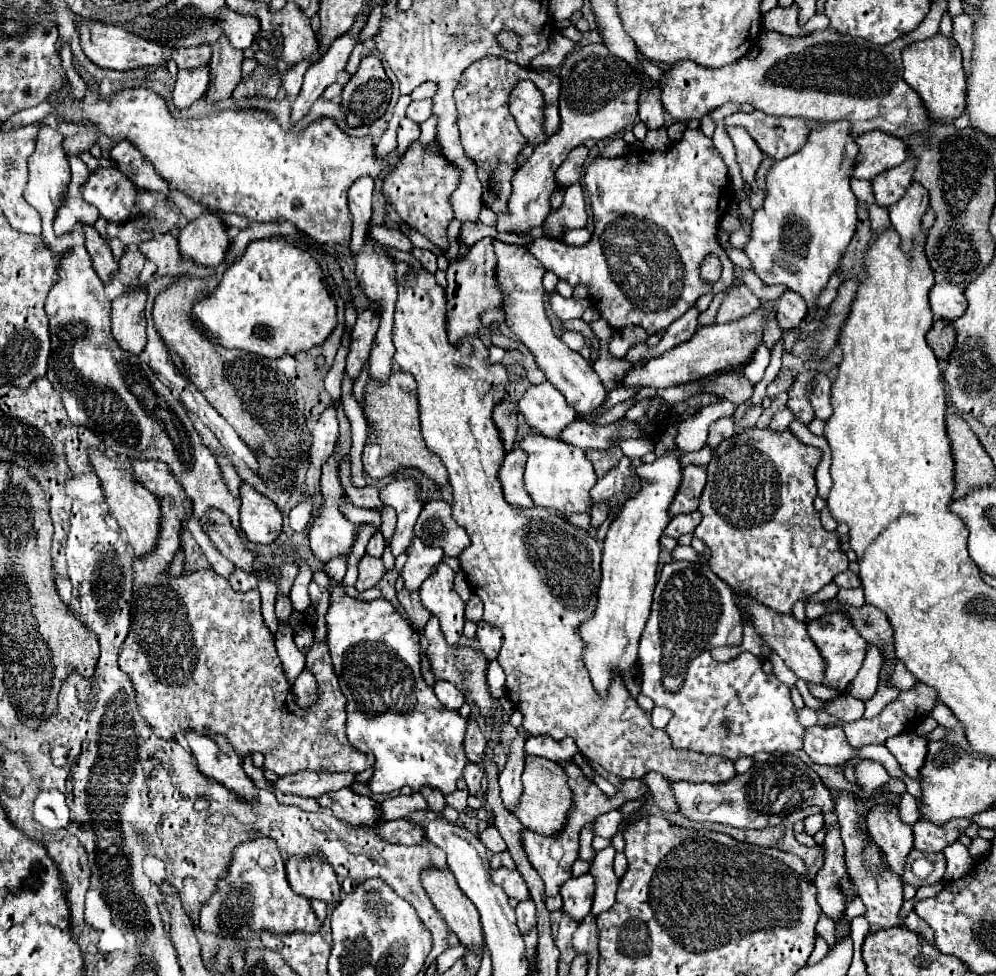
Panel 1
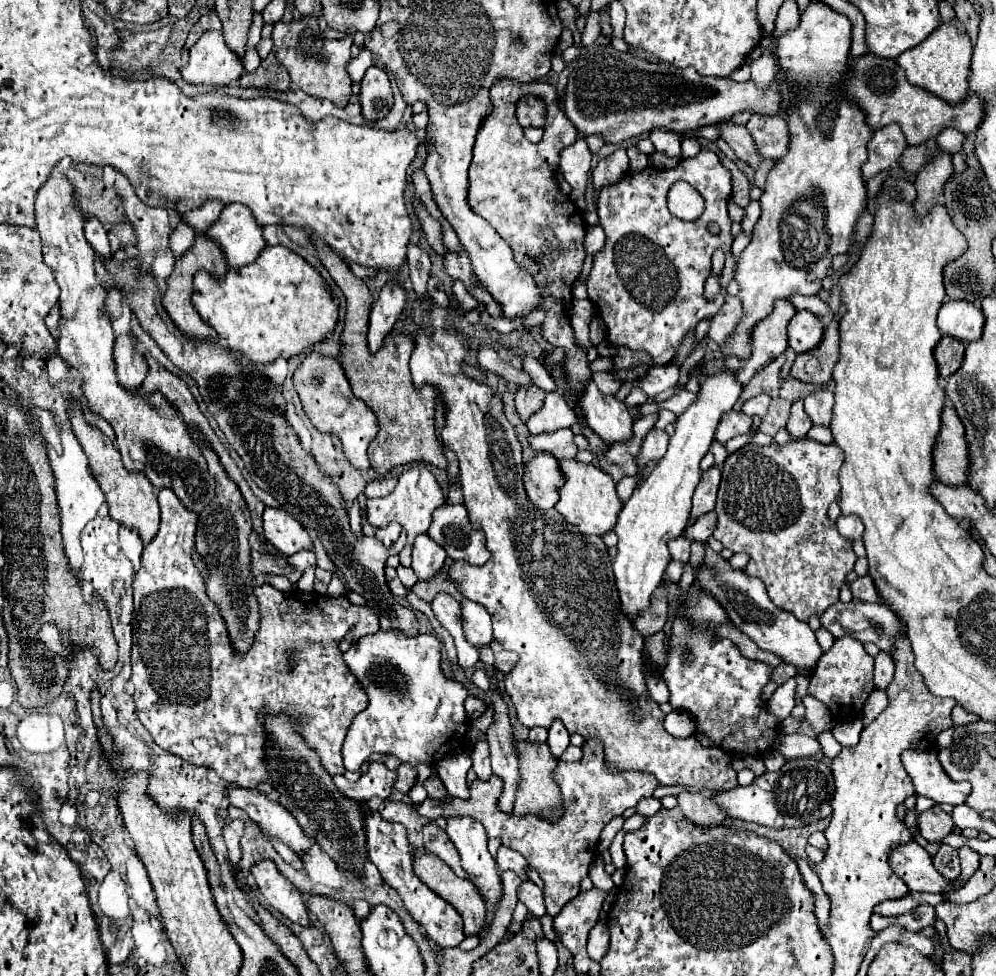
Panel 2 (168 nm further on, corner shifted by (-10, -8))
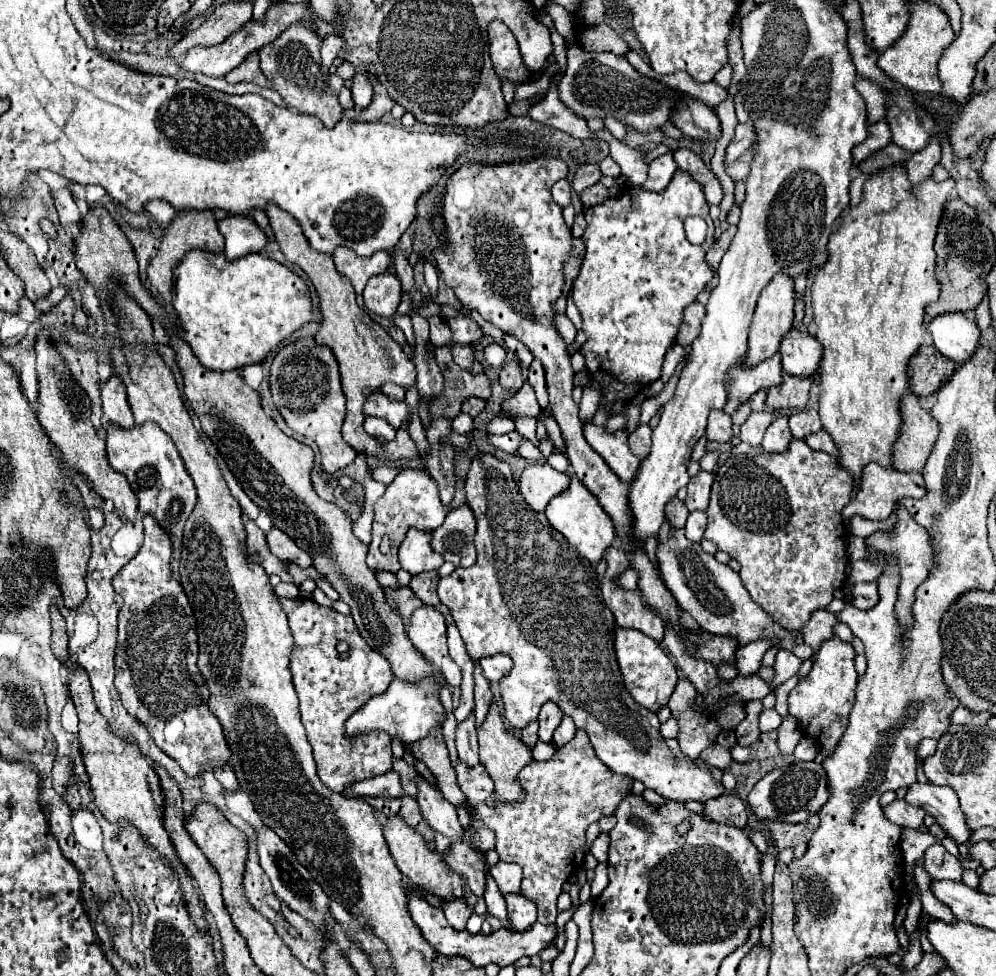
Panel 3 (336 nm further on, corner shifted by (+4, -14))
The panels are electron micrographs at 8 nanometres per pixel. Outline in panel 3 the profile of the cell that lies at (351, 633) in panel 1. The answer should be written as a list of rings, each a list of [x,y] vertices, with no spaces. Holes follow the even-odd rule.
[[[428,677],[418,683],[394,679],[382,695],[370,699],[364,707],[360,707],[354,715],[348,717],[348,721],[344,723],[346,737],[384,731],[392,739],[400,737],[402,745],[412,745],[412,743],[424,739],[434,727],[442,727],[446,721],[446,709],[440,703],[440,689],[442,689],[442,685]]]

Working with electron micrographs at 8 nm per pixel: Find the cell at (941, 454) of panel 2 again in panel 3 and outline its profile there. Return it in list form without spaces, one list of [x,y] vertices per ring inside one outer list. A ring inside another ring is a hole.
[[[914,393],[902,399],[902,417],[902,431],[894,443],[894,467],[906,473],[922,471],[938,439],[940,427],[930,411],[920,407],[920,399]]]

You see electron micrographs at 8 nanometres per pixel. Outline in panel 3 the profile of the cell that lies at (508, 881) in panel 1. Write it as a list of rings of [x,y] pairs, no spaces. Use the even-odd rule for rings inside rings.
[[[508,893],[504,897],[508,905],[508,917],[512,919],[516,931],[526,931],[536,921],[536,905],[520,893]]]

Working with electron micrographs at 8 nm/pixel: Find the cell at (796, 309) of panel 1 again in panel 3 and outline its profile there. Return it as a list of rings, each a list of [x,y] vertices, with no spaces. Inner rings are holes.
[[[790,329],[780,343],[782,367],[790,375],[814,375],[820,365],[820,343],[808,331]]]

